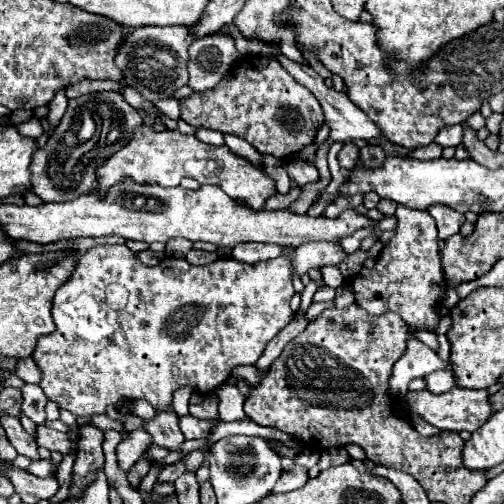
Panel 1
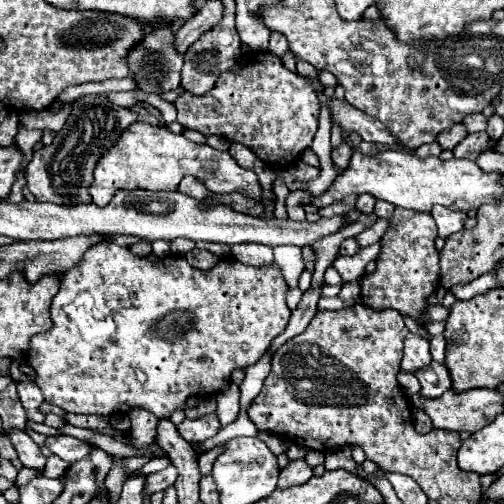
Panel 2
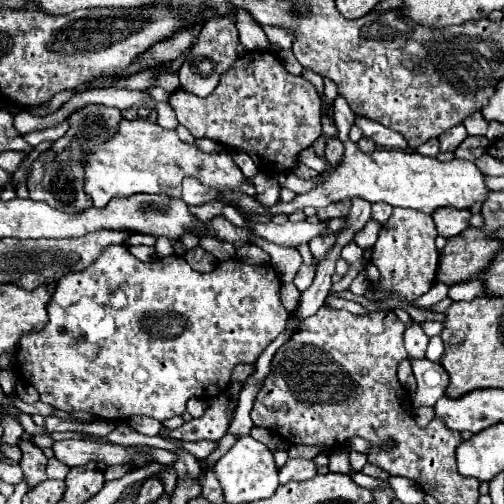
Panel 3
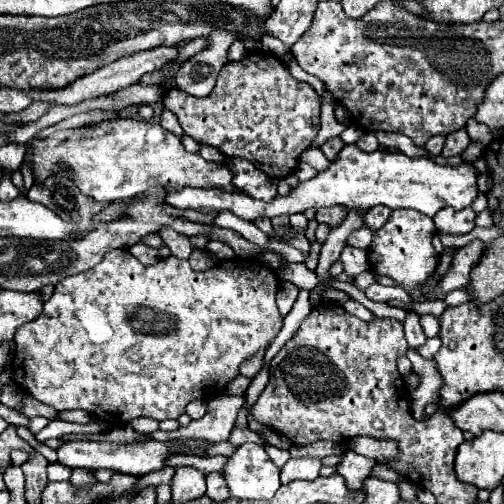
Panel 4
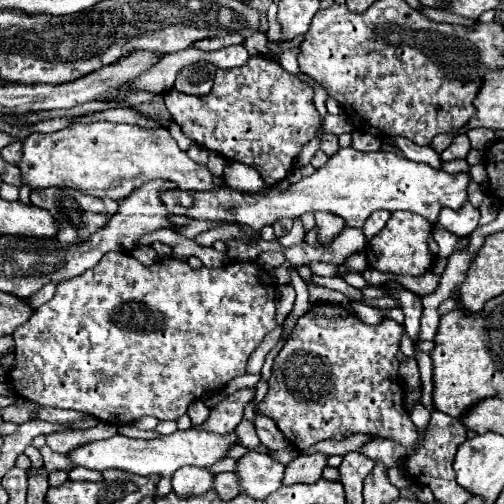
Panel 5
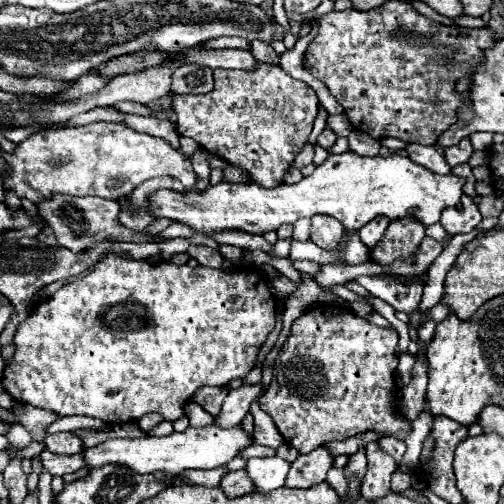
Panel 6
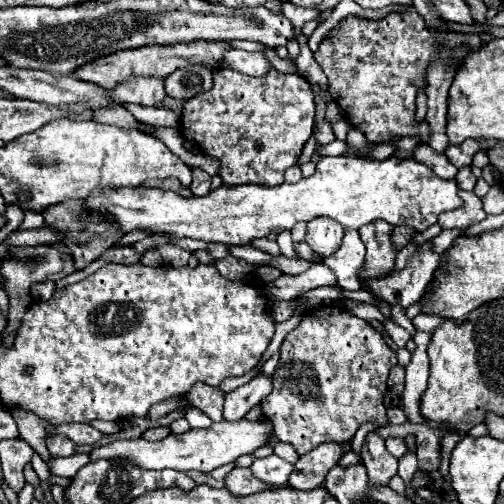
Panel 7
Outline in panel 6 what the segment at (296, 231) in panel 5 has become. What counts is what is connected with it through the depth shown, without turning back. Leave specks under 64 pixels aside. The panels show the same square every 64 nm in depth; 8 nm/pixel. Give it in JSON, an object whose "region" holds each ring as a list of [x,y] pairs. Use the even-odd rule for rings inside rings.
{"region":[[[286,238],[286,240],[278,240],[272,248],[272,256],[276,258],[288,258],[288,252],[290,252],[290,244],[292,244],[292,238]]]}

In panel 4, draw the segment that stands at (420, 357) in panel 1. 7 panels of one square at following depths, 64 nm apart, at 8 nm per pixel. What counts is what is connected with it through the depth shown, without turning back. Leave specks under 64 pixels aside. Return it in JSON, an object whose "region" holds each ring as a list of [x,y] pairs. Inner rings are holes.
{"region":[[[414,311],[409,312],[403,322],[403,326],[405,338],[408,340],[408,346],[410,346],[412,350],[418,350],[418,348],[426,342],[426,336],[424,336],[422,326],[420,326],[420,322],[418,322],[418,314]]]}

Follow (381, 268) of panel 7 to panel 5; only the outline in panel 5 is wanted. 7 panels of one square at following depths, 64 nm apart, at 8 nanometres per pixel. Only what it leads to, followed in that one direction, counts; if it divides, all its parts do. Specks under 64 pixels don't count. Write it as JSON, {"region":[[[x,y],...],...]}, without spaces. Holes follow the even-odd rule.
{"region":[[[376,210],[376,212],[364,222],[364,234],[366,234],[366,238],[376,236],[376,234],[386,226],[388,218],[390,218],[390,212],[386,212],[386,210]]]}

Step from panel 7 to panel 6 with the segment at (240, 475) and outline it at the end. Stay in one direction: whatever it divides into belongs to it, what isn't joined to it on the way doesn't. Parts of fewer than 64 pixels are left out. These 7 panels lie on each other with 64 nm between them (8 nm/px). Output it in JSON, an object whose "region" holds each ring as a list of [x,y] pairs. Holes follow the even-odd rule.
{"region":[[[236,470],[236,472],[224,474],[220,480],[220,488],[228,498],[236,498],[236,496],[242,496],[242,494],[248,494],[254,490],[246,470]]]}

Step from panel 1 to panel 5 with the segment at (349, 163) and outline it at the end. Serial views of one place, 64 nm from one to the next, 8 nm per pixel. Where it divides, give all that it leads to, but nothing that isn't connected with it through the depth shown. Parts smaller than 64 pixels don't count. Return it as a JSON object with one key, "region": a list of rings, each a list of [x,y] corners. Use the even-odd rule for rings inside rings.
{"region":[[[324,134],[322,142],[320,142],[320,150],[326,152],[328,156],[336,154],[336,152],[340,150],[340,146],[338,146],[338,136],[334,136],[334,134]]]}

